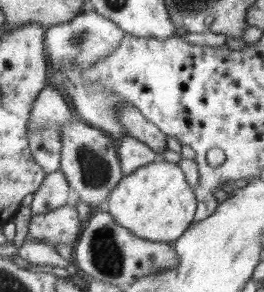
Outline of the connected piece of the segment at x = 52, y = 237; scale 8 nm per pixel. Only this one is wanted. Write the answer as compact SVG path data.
M66 204L48 214L31 217L27 238L55 244L77 244L83 233L83 220L76 205Z

